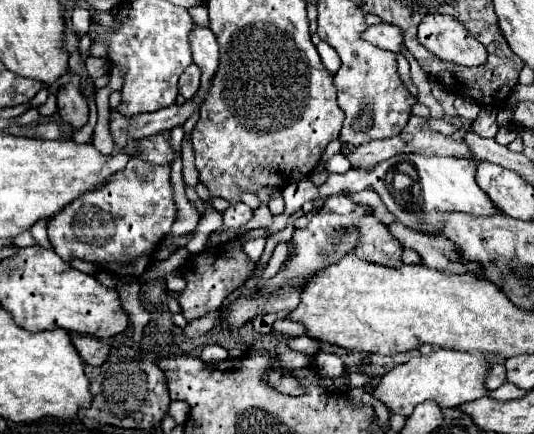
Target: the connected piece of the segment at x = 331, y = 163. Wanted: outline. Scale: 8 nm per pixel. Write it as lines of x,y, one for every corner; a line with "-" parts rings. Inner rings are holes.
339,152
326,162
326,170
329,173
343,174
351,169
351,165
346,157

